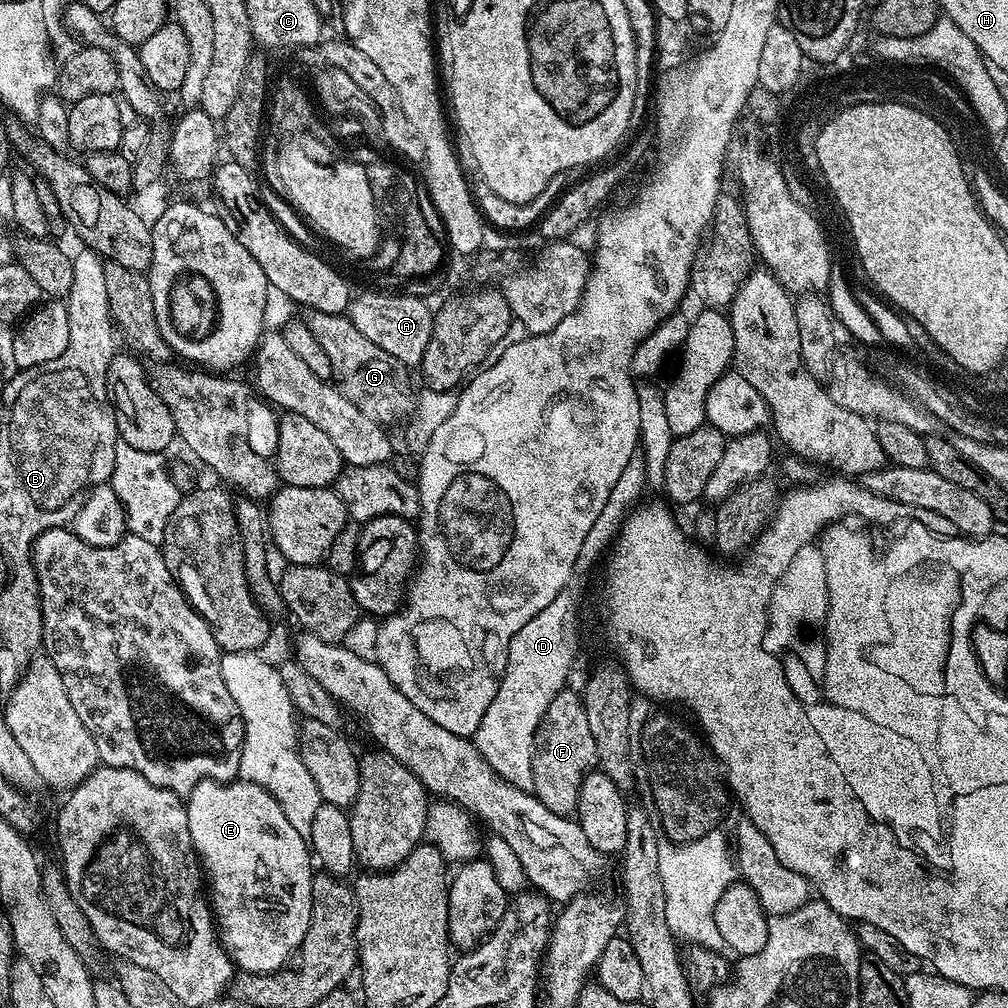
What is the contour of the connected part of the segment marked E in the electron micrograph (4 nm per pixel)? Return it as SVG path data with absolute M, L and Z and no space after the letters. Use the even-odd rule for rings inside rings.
M203 780L198 787L193 790L188 797L186 797L186 807L188 809L188 821L190 822L190 838L192 839L192 847L195 848L197 857L202 865L203 871L206 873L206 888L210 893L210 907L212 909L212 914L214 917L214 923L220 933L220 943L224 945L226 951L228 951L228 956L231 958L233 965L240 972L279 972L285 967L284 964L288 960L288 955L292 951L299 949L304 942L304 935L308 927L312 925L314 919L314 913L312 910L312 878L314 875L314 869L312 869L312 864L314 865L314 856L310 851L309 841L302 838L302 834L298 834L298 830L294 830L294 826L290 826L290 821L286 819L286 814L282 814L282 806L278 806L278 802L273 798L272 795L268 793L262 786L257 784L250 784L247 782L221 782L219 780Z

